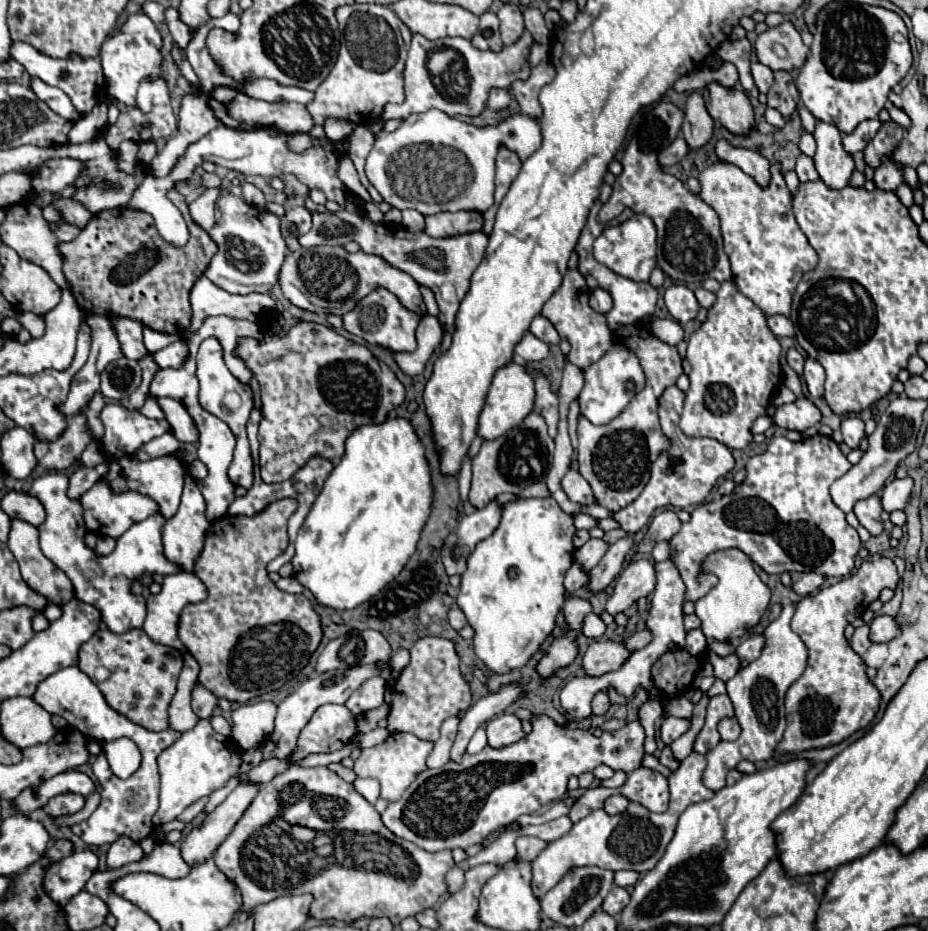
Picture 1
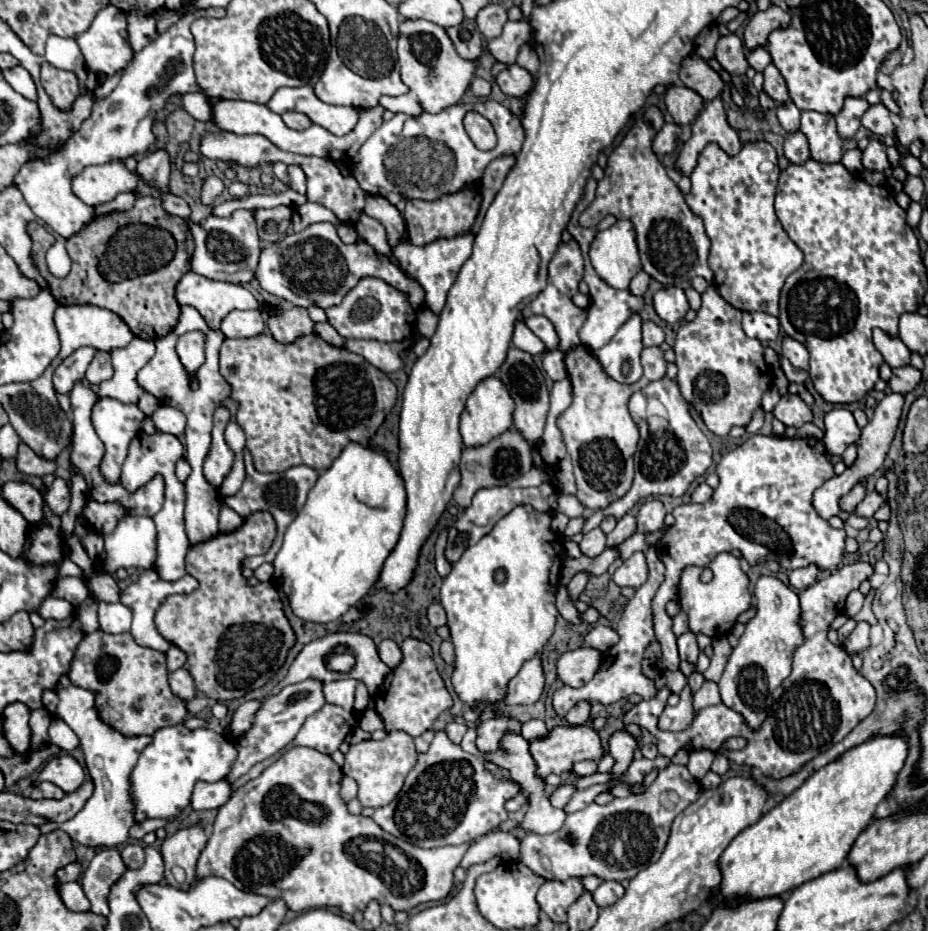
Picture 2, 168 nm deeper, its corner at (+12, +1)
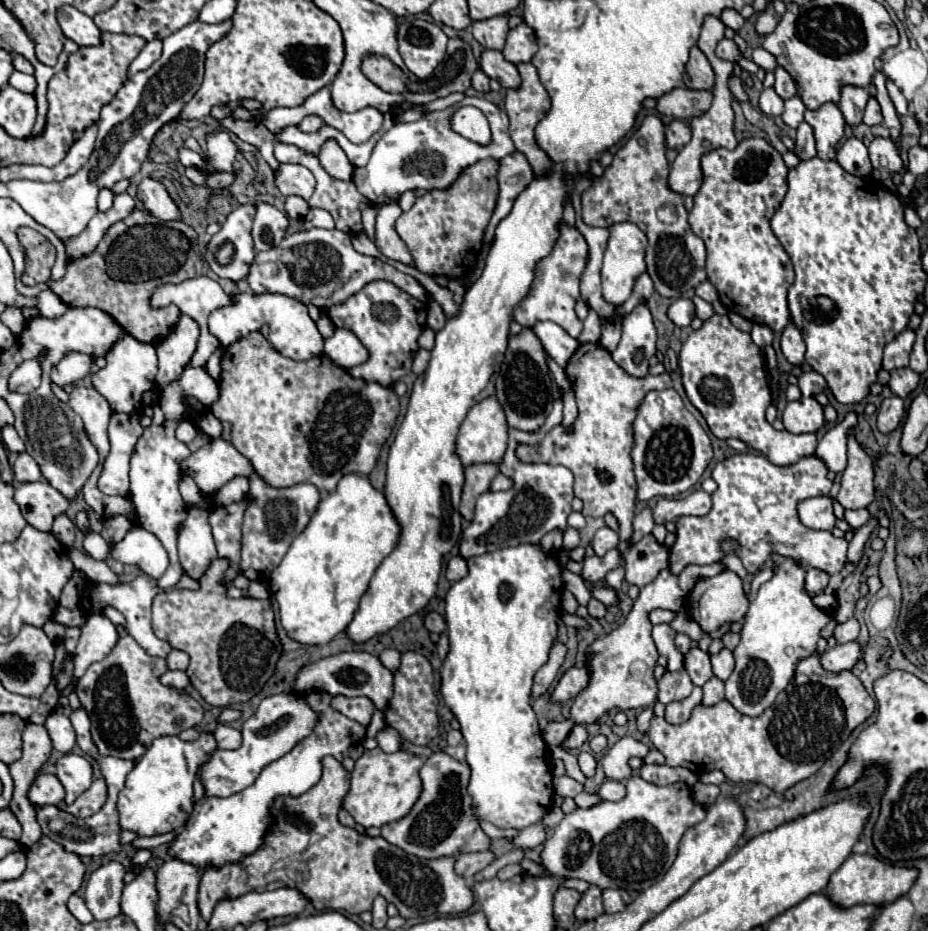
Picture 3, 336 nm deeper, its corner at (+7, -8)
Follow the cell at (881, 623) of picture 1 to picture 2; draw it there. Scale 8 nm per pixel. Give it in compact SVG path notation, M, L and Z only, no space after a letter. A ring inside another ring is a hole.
M858 623L856 629L842 641L842 649L846 653L862 653L868 645L870 645L870 639L868 639L868 633L870 633L870 625L868 623Z

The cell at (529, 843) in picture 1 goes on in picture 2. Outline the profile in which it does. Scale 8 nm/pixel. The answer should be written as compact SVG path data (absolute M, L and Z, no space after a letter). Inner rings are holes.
M494 831L494 833L486 833L480 839L476 839L468 847L460 865L468 869L470 865L490 861L496 855L500 855L504 861L516 861L518 851L520 851L520 841L514 835L504 833L504 831Z

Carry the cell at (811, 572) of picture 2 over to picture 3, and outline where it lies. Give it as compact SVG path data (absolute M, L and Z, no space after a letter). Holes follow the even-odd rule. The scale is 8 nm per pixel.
M809 568L807 574L805 574L805 590L811 596L815 596L815 594L819 594L819 592L823 592L827 588L827 580L829 580L827 572L817 570L817 568Z

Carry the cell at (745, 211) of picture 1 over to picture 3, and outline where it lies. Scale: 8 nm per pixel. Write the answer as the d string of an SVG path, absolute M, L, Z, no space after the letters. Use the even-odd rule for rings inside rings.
M749 138L739 142L735 150L717 148L701 158L703 184L695 194L695 206L689 212L691 230L705 242L707 246L707 276L709 282L717 288L721 304L729 312L737 312L743 318L765 324L773 332L785 330L789 324L789 308L787 308L787 288L793 284L793 264L777 236L773 234L769 222L781 204L788 190L787 175L781 154L761 138Z

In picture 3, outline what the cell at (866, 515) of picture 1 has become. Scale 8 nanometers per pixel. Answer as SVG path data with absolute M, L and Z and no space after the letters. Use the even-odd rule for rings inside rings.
M855 429L849 430L847 446L847 468L843 472L841 490L837 494L837 502L845 510L867 508L875 498L873 486L873 460L859 446Z

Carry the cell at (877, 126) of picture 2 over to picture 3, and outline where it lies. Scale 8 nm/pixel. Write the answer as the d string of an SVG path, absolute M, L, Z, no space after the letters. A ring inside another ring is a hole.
M869 98L867 108L865 108L863 122L865 122L867 126L875 126L875 124L881 124L881 120L883 120L883 116L881 116L881 108L879 108L877 100L875 100L875 98Z

